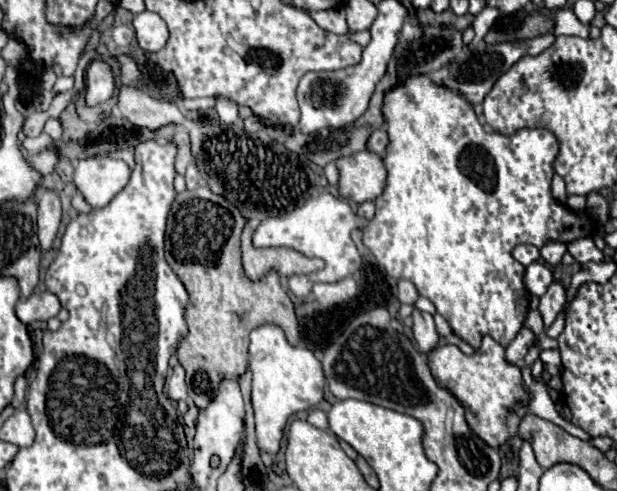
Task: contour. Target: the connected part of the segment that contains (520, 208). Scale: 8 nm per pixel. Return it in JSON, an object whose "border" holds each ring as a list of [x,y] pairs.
{"border":[[[426,75],[410,77],[402,85],[398,85],[396,89],[388,91],[386,97],[384,97],[384,117],[386,117],[388,135],[390,135],[390,145],[388,145],[386,157],[384,157],[386,171],[388,171],[388,185],[386,185],[384,193],[374,201],[376,203],[376,217],[364,227],[364,237],[362,237],[364,245],[372,251],[378,265],[384,267],[390,277],[412,281],[416,285],[418,293],[422,297],[428,297],[436,305],[436,311],[450,323],[452,331],[460,339],[464,339],[470,347],[480,349],[484,335],[494,337],[500,345],[506,347],[516,337],[516,333],[522,329],[526,313],[528,313],[528,305],[530,305],[530,293],[528,293],[528,289],[523,282],[525,267],[512,257],[512,249],[518,243],[530,243],[530,245],[536,245],[536,247],[542,247],[548,241],[572,243],[580,237],[590,237],[596,231],[596,221],[590,219],[584,211],[576,213],[576,211],[572,211],[572,209],[568,209],[568,207],[564,207],[564,205],[560,205],[552,199],[550,181],[552,181],[552,175],[554,175],[552,165],[554,165],[554,159],[558,155],[556,137],[546,129],[522,129],[512,137],[498,135],[498,133],[484,133],[482,125],[478,123],[478,119],[474,115],[472,105],[462,95],[448,91],[440,85],[432,85]]]}

